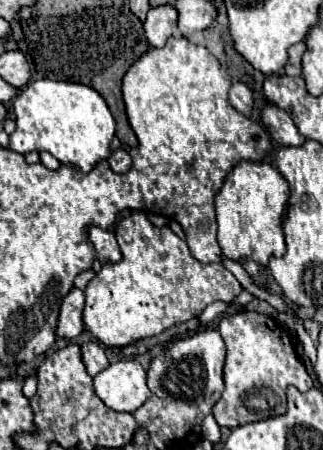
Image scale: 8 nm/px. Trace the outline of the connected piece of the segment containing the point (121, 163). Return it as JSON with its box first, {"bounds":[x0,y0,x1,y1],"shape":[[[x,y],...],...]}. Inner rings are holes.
{"bounds":[109,150,131,172],"shape":[[[115,150],[109,158],[109,166],[113,172],[127,172],[131,168],[131,156],[125,150]]]}

